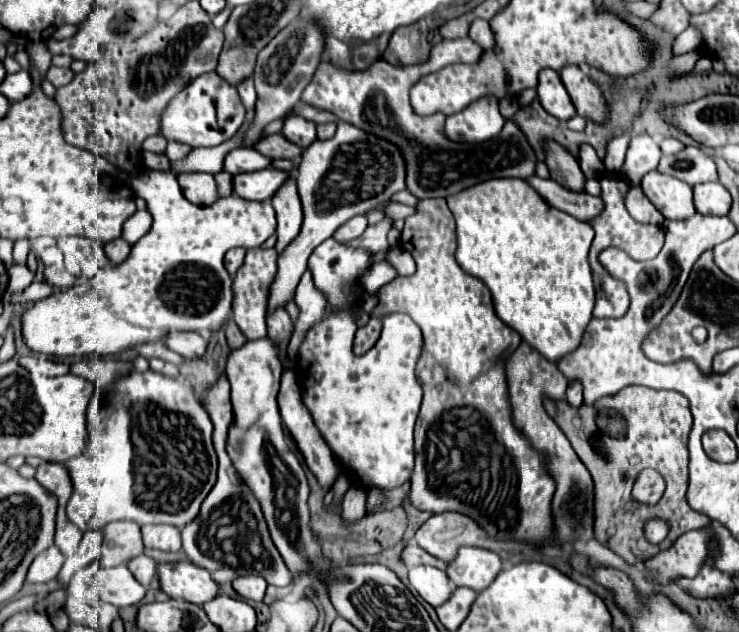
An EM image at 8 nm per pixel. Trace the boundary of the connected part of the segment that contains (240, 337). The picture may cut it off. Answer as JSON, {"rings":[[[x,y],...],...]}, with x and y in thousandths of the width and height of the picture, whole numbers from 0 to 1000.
{"rings":[[[309,508],[306,517],[303,517],[303,524],[306,524],[306,533],[309,533],[309,546],[314,552],[322,552],[322,549],[327,549],[336,540],[330,533],[330,527],[325,527],[325,521],[322,521],[322,514],[317,508]]]}

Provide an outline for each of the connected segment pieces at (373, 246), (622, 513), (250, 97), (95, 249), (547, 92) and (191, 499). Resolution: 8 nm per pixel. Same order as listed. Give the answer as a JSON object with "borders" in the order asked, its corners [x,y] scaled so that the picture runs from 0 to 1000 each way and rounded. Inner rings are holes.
{"borders":[[[[520,343],[514,353],[509,356],[498,356],[498,362],[479,381],[474,381],[471,388],[476,391],[493,391],[501,394],[503,400],[514,400],[525,394],[525,381],[520,381],[520,375],[525,372],[525,366],[530,362],[530,347]]],[[[847,612],[828,628],[815,628],[801,644],[788,641],[777,647],[766,634],[739,634],[736,641],[804,758],[804,850],[847,891],[861,894],[863,888],[874,888],[901,872],[923,843],[961,831],[961,818],[939,809],[928,793],[928,701],[936,679],[936,657],[926,625],[877,612]],[[869,742],[888,742],[901,761],[901,777],[885,802],[858,793],[853,783]],[[880,818],[896,818],[909,831],[909,840],[893,862],[882,862],[871,853],[869,834]]],[[[333,125],[322,134],[322,150],[325,150],[325,160],[330,166],[333,176],[341,176],[344,172],[344,163],[346,163],[346,144],[344,144],[344,128],[341,125]]],[[[81,375],[76,388],[87,400],[89,426],[106,441],[124,441],[146,416],[141,388],[135,391],[133,381],[122,381],[119,375]]],[[[733,109],[725,144],[728,144],[728,157],[731,157],[733,169],[752,188],[769,191],[771,185],[779,182],[777,163],[774,163],[771,150],[766,147],[766,141],[758,128],[758,119],[750,109]]],[[[203,584],[198,590],[179,587],[176,597],[162,600],[149,612],[143,631],[135,631],[135,641],[122,638],[119,644],[122,688],[116,714],[108,720],[111,729],[106,729],[108,723],[89,729],[100,764],[100,780],[89,802],[95,824],[103,828],[108,840],[138,837],[143,828],[157,821],[176,821],[187,831],[227,828],[246,837],[268,815],[271,796],[287,774],[295,742],[295,726],[287,704],[287,666],[276,641],[265,631],[263,616],[246,600],[225,597]]]]}

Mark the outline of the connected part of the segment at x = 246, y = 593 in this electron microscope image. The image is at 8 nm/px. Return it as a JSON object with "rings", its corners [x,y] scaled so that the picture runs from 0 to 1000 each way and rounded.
{"rings":[[[319,913],[314,919],[314,929],[333,948],[355,951],[360,941],[363,922],[357,919],[357,913]]]}

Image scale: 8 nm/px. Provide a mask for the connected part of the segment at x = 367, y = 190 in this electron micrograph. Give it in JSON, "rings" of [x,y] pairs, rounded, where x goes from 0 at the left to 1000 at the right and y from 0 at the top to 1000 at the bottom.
{"rings":[[[457,191],[449,220],[428,220],[411,236],[401,293],[409,315],[411,353],[401,381],[376,407],[376,435],[365,454],[363,495],[373,486],[384,486],[398,470],[398,457],[414,429],[417,407],[430,384],[441,381],[474,343],[493,340],[525,318],[533,305],[549,299],[549,252],[539,229],[528,229],[528,223],[517,223],[517,217],[506,217],[468,191]]]}

